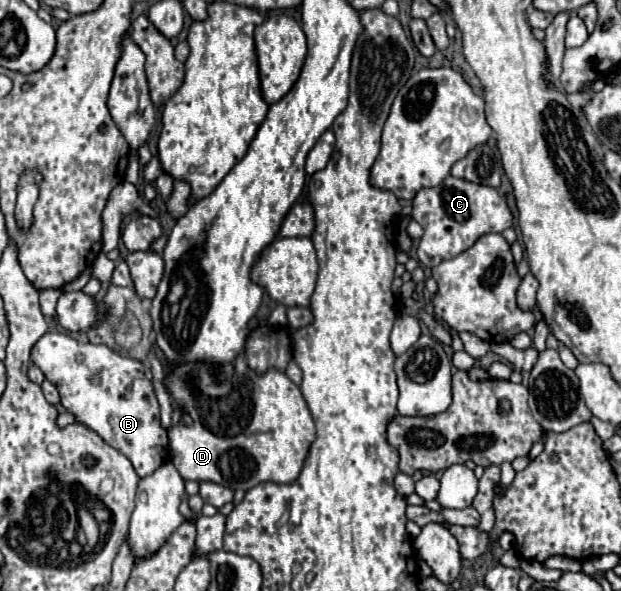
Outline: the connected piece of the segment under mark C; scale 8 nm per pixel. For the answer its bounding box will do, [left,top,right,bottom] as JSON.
[413,176,513,268]

